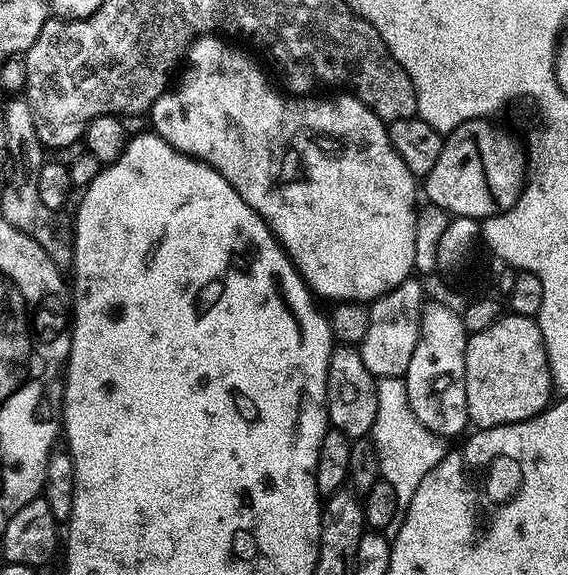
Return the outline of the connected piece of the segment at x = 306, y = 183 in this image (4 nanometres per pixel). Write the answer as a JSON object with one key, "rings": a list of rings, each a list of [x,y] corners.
{"rings":[[[200,36],[188,46],[185,55],[185,66],[187,62],[188,70],[180,76],[179,83],[177,83],[177,78],[174,85],[164,90],[162,96],[151,105],[150,129],[161,135],[174,150],[188,154],[190,158],[199,159],[207,166],[212,166],[221,176],[225,176],[225,180],[229,180],[229,184],[233,184],[237,196],[241,196],[241,200],[245,200],[245,204],[249,204],[249,208],[256,210],[267,221],[268,228],[275,233],[279,245],[291,257],[291,262],[299,271],[303,281],[320,299],[331,298],[330,300],[341,302],[370,304],[382,294],[388,294],[390,290],[397,288],[397,284],[401,284],[406,278],[412,277],[415,270],[413,248],[417,244],[417,232],[415,231],[417,178],[416,175],[409,172],[409,168],[405,168],[405,160],[401,160],[401,156],[397,156],[387,135],[387,126],[384,122],[361,99],[356,98],[350,92],[341,92],[343,94],[337,95],[336,98],[323,98],[320,102],[315,99],[315,96],[278,94],[267,83],[266,76],[259,71],[258,64],[249,55],[242,54],[237,47],[230,46],[227,42],[230,41],[219,36]]]}

